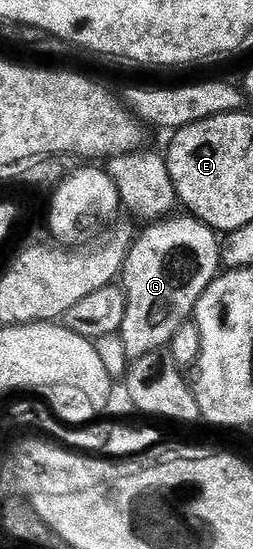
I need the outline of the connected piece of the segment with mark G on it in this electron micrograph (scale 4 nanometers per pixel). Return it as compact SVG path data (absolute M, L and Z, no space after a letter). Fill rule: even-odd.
M173 215L150 224L148 226L150 229L132 242L125 258L123 266L123 278L125 277L126 281L124 281L125 314L119 334L125 345L127 358L131 361L145 354L164 350L176 334L181 332L182 325L194 316L198 299L223 269L223 241L217 230L192 215L177 216Z

